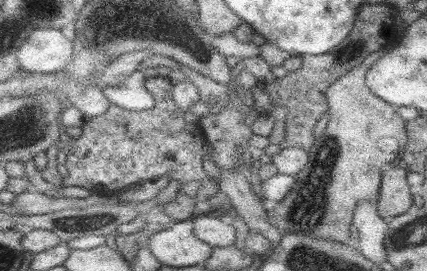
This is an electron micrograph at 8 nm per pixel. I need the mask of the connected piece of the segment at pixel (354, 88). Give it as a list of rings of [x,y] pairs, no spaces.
[[[386,44],[382,46],[380,50],[376,50],[376,52],[372,52],[372,54],[368,55],[356,68],[349,70],[346,74],[343,74],[341,77],[336,79],[336,82],[332,83],[328,90],[326,90],[326,101],[328,101],[328,110],[330,114],[329,121],[327,123],[327,127],[324,131],[324,134],[316,137],[315,144],[312,148],[309,148],[309,160],[307,166],[302,169],[297,174],[297,180],[292,187],[292,190],[279,202],[279,204],[272,210],[268,210],[267,217],[268,220],[276,226],[276,228],[280,229],[282,234],[286,232],[298,232],[298,234],[304,234],[304,236],[312,236],[312,238],[324,238],[324,240],[334,240],[336,242],[342,243],[351,243],[350,241],[350,226],[353,226],[352,214],[354,214],[354,210],[356,210],[356,206],[358,206],[358,202],[362,202],[362,200],[378,200],[378,196],[380,196],[380,186],[381,186],[381,178],[382,178],[382,165],[391,163],[395,160],[398,153],[404,150],[404,147],[408,144],[408,136],[406,136],[406,121],[398,114],[397,109],[393,107],[391,104],[384,102],[381,98],[378,98],[376,94],[372,94],[370,92],[370,88],[368,88],[368,84],[366,84],[366,72],[370,70],[370,67],[380,58],[386,51],[390,52],[392,49],[392,44]]]

